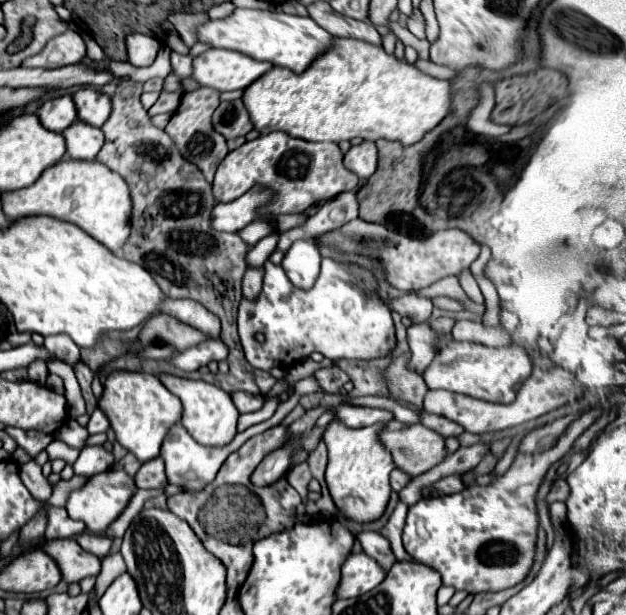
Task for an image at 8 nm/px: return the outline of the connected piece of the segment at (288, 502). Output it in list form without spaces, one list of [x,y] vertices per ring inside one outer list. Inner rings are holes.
[[[287,426],[269,428],[263,434],[249,438],[237,452],[229,454],[221,470],[217,472],[215,480],[209,482],[203,490],[181,492],[167,500],[169,510],[179,518],[187,520],[193,532],[203,542],[203,546],[225,564],[229,588],[239,588],[245,582],[249,568],[253,564],[251,548],[257,540],[295,526],[293,518],[295,518],[295,508],[301,504],[301,496],[295,492],[295,488],[289,486],[287,478],[283,476],[265,488],[253,486],[251,482],[251,474],[255,472],[257,464],[261,464],[261,460],[267,454],[271,454],[275,448],[285,446],[287,440],[289,440]],[[199,516],[203,516],[203,528]]]

